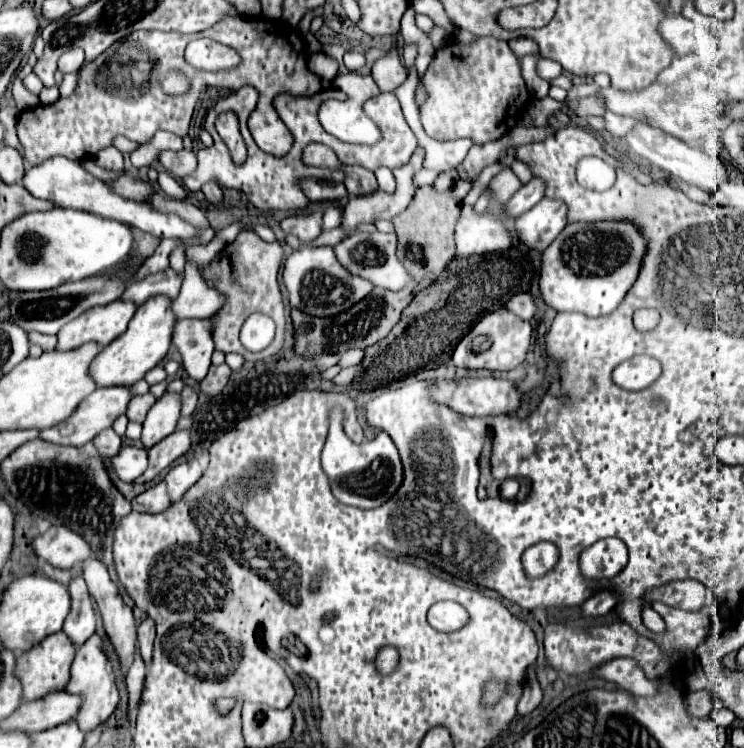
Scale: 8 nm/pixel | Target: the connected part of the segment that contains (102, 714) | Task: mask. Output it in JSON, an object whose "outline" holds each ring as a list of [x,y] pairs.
{"outline":[[[96,634],[92,638],[88,638],[88,642],[84,642],[80,648],[76,648],[76,658],[72,662],[70,674],[72,674],[72,678],[68,680],[68,686],[64,690],[68,690],[68,694],[80,694],[84,698],[74,722],[80,726],[80,730],[90,732],[98,724],[102,724],[114,712],[114,708],[118,704],[118,688],[116,688],[112,664],[106,658],[102,640]]]}

